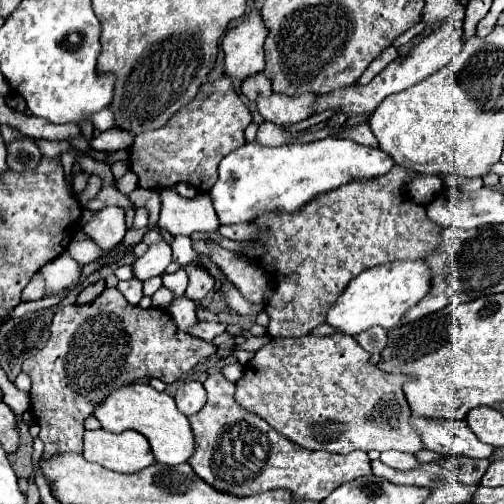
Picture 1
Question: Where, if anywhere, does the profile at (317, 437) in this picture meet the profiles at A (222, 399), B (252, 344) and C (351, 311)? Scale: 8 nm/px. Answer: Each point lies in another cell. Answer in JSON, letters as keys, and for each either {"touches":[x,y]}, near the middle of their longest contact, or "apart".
{"A":{"touches":[283,434]},"B":{"touches":[265,345]},"C":{"touches":[345,334]}}

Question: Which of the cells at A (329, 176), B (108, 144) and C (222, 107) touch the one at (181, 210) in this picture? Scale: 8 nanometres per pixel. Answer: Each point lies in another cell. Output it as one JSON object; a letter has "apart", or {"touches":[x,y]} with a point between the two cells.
{"A":{"touches":[213,207]},"B":"apart","C":{"touches":[166,188]}}

